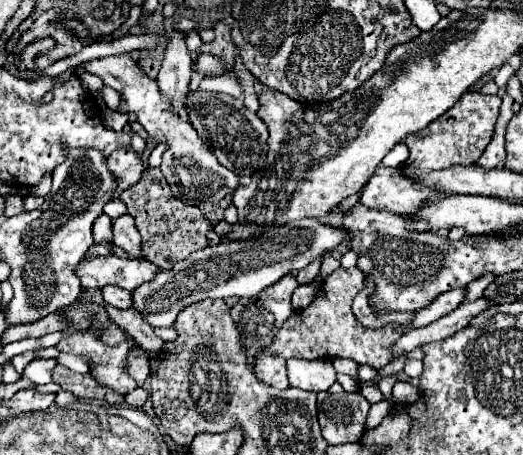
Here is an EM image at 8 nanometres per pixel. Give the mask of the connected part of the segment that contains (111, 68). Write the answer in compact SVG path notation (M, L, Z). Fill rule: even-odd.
M130 54L120 56L108 56L98 60L88 60L80 64L86 72L96 74L102 78L102 82L114 90L120 92L122 100L118 106L118 112L134 112L138 116L138 122L146 128L146 132L156 140L168 144L166 152L162 154L160 170L170 186L170 192L180 202L186 202L190 206L202 206L202 204L218 204L226 194L234 192L238 188L238 174L224 168L216 158L210 146L198 138L196 130L182 120L170 106L166 106L166 98L162 98L162 92L158 90L156 80L148 78L142 68L130 58Z

